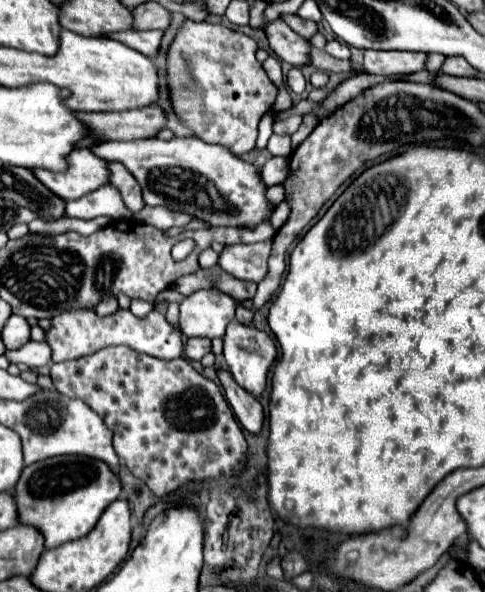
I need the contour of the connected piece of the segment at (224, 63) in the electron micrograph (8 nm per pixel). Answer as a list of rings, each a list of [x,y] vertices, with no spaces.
[[[187,20],[175,42],[169,48],[169,90],[171,104],[179,118],[193,130],[197,138],[207,144],[219,144],[231,150],[233,154],[245,154],[255,148],[257,142],[257,126],[261,116],[269,110],[269,106],[277,98],[277,86],[267,78],[263,66],[255,58],[257,44],[249,36],[229,30],[225,26],[209,24],[209,22],[193,22]]]

